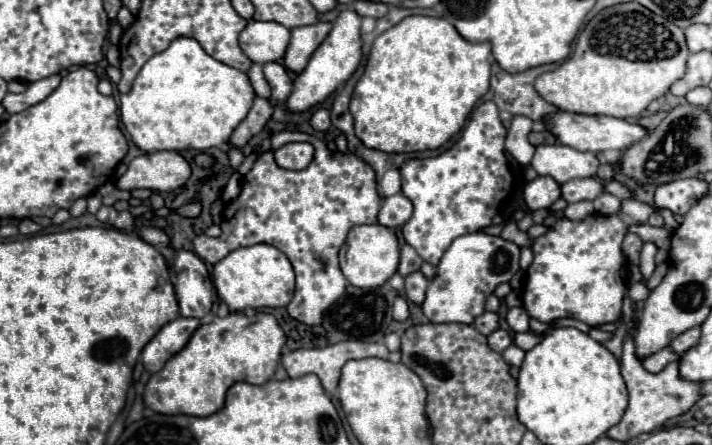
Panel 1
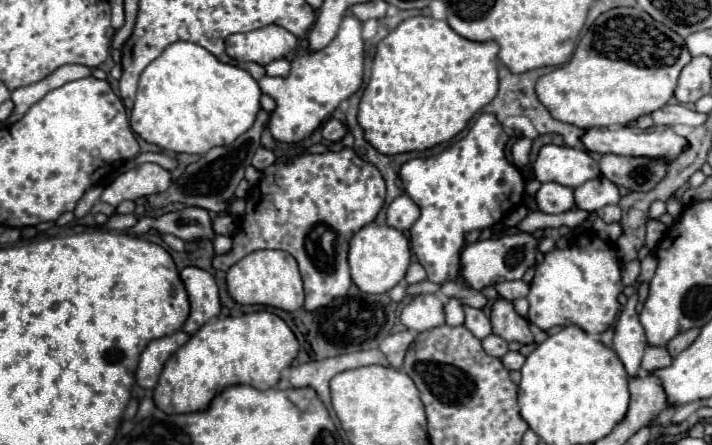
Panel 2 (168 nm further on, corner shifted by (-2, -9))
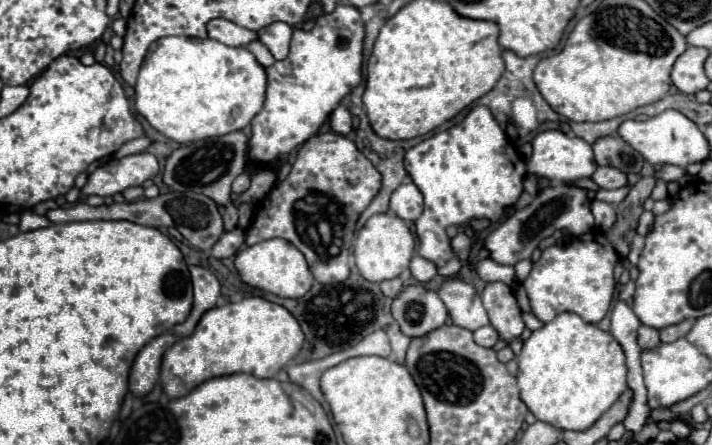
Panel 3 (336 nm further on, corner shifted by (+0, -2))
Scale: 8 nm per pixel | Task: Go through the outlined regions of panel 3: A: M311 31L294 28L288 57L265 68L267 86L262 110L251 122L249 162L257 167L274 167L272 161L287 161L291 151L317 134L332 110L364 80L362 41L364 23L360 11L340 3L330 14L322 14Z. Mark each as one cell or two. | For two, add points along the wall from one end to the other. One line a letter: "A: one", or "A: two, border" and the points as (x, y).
A: one

